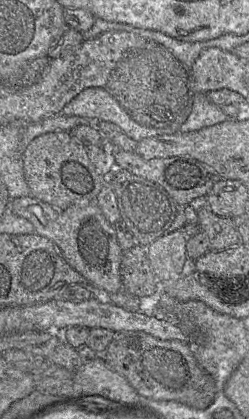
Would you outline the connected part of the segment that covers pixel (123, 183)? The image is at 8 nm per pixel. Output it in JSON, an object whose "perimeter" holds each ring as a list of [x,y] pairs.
{"perimeter":[[[115,168],[108,180],[117,199],[121,220],[132,233],[136,244],[147,247],[166,235],[166,230],[176,218],[180,206],[161,186],[121,168]]]}

